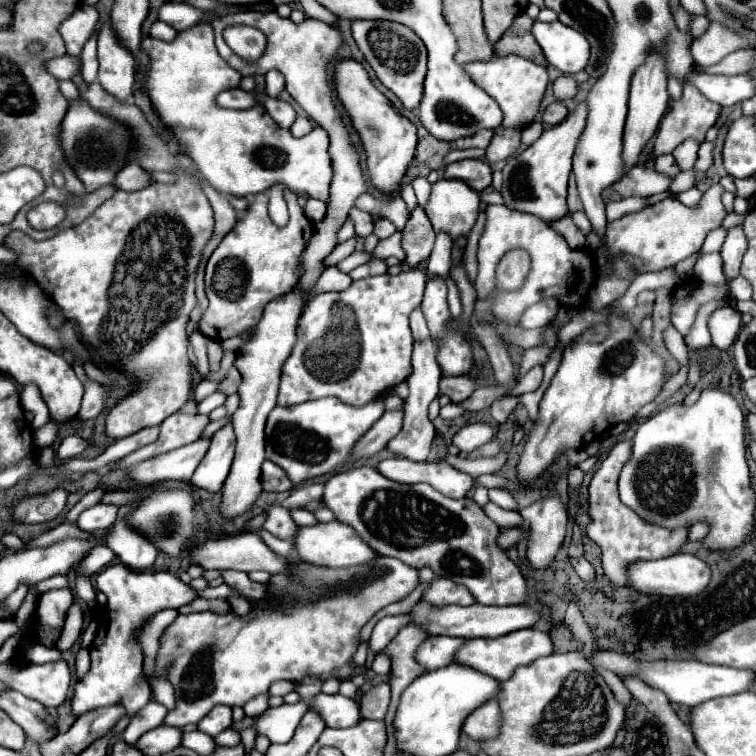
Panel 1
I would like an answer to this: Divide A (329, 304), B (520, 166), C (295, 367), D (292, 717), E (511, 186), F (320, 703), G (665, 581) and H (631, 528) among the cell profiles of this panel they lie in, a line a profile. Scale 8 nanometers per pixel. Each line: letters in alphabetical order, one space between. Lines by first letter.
A C
B E
D
F
G
H

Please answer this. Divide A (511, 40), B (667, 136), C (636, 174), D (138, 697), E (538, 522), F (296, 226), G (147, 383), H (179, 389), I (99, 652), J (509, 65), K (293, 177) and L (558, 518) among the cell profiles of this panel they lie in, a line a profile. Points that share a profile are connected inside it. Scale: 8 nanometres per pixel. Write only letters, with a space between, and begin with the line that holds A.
A
B
C
D I
E L
F
G H
J
K

